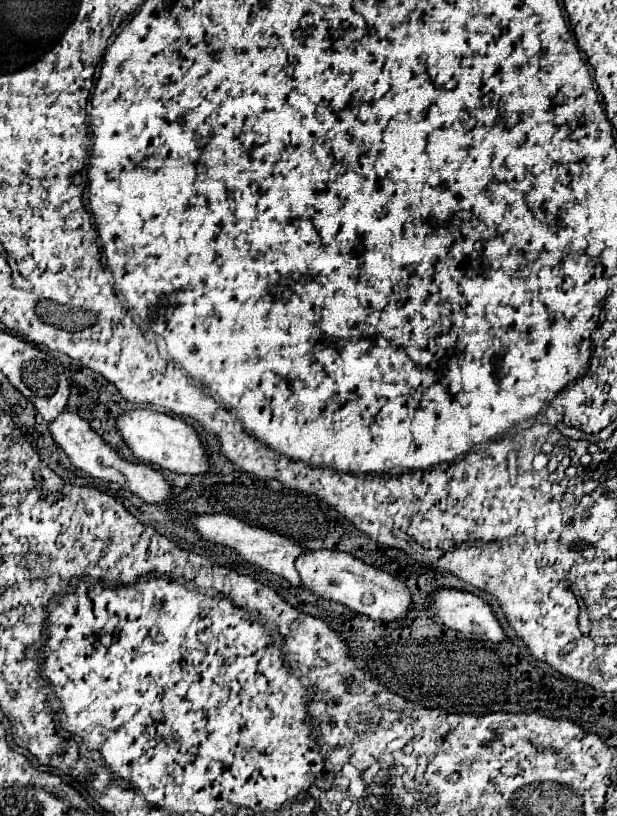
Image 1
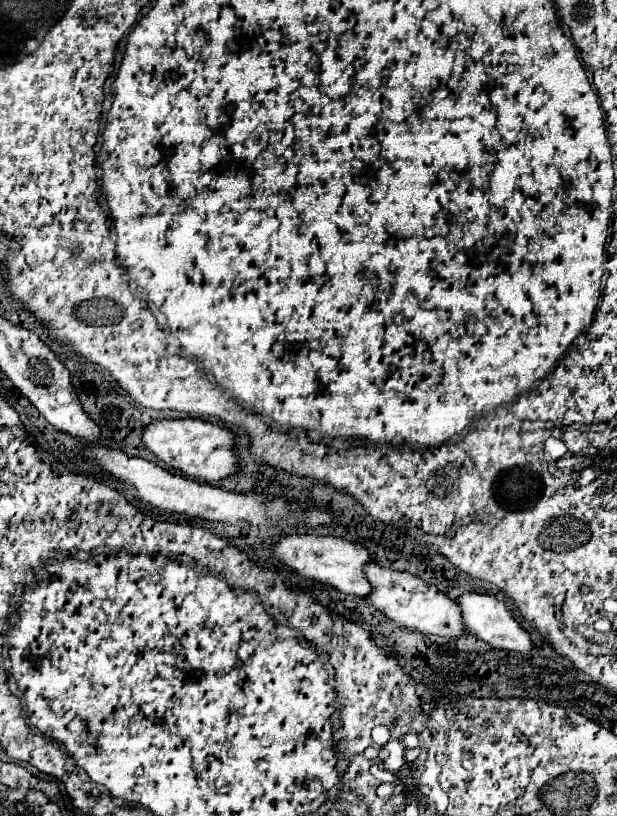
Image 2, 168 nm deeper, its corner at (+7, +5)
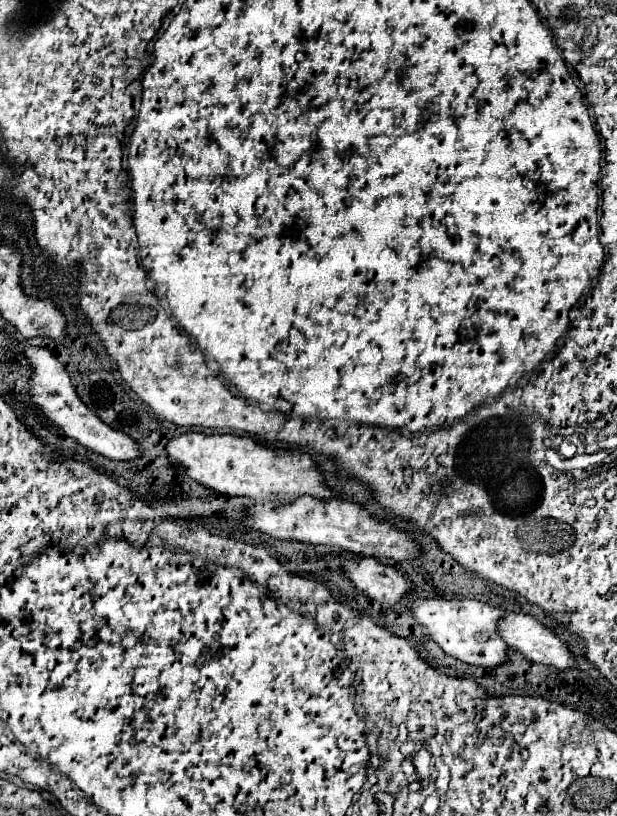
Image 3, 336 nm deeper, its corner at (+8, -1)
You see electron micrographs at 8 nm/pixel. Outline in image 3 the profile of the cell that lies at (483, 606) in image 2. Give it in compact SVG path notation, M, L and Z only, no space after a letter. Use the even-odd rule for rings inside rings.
M503 611L503 617L497 621L497 631L507 647L519 651L533 663L553 665L557 669L573 667L567 645L531 615Z

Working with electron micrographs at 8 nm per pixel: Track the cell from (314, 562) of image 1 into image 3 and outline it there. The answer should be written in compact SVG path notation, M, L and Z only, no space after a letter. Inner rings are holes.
M409 599L407 611L415 617L421 627L429 629L431 639L451 657L461 659L471 665L483 667L497 667L505 661L507 645L497 635L495 621L499 619L501 611L497 607L485 605L481 601L459 599L459 601L445 601L445 599Z

